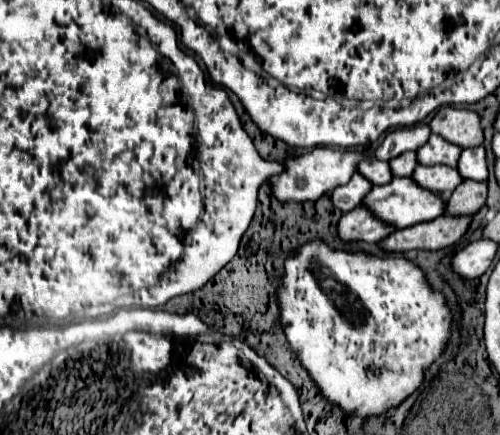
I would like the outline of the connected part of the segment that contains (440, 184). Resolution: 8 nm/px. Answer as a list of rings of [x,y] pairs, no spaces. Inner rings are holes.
[[[435,164],[435,166],[417,166],[413,176],[411,176],[417,184],[421,184],[423,188],[431,190],[431,192],[439,192],[449,196],[457,184],[463,182],[463,178],[459,176],[457,168],[445,168],[445,164]]]

